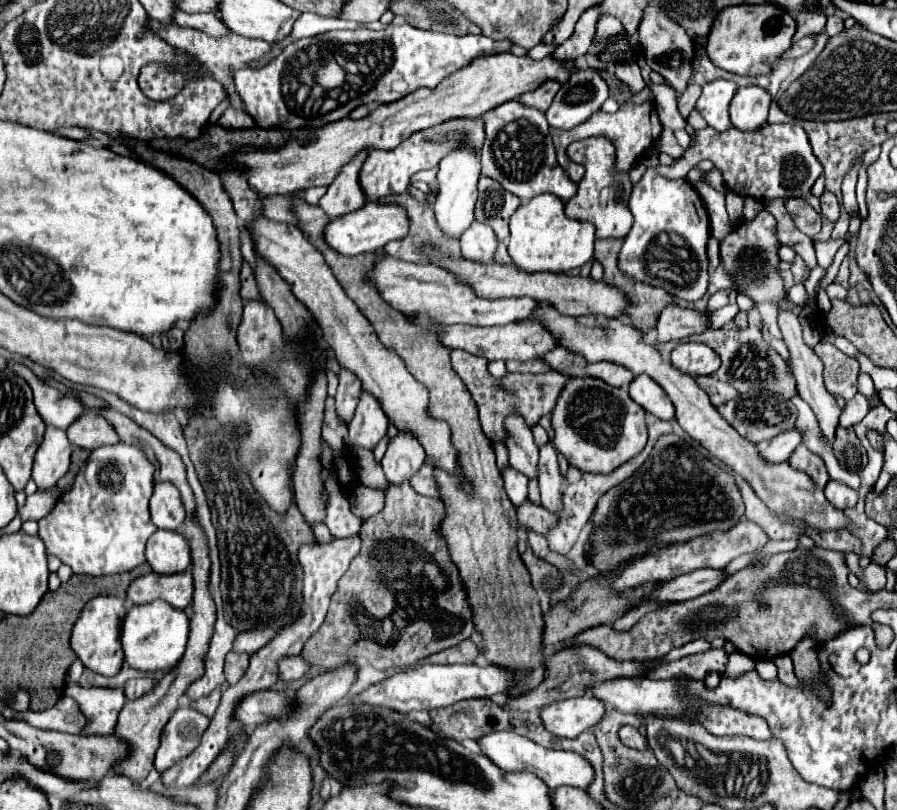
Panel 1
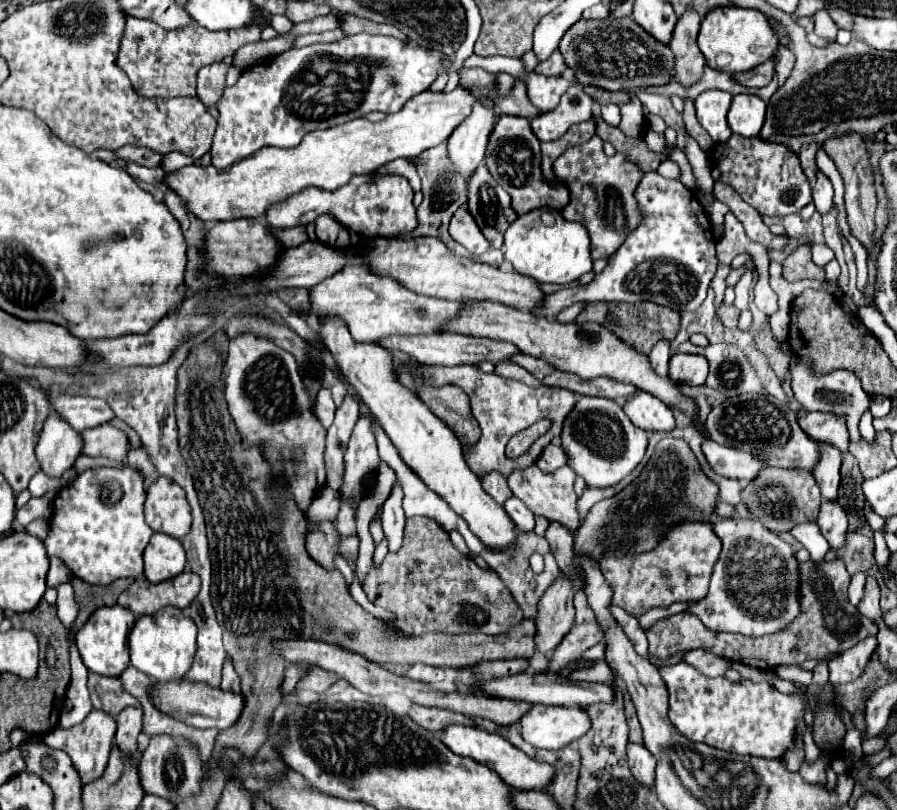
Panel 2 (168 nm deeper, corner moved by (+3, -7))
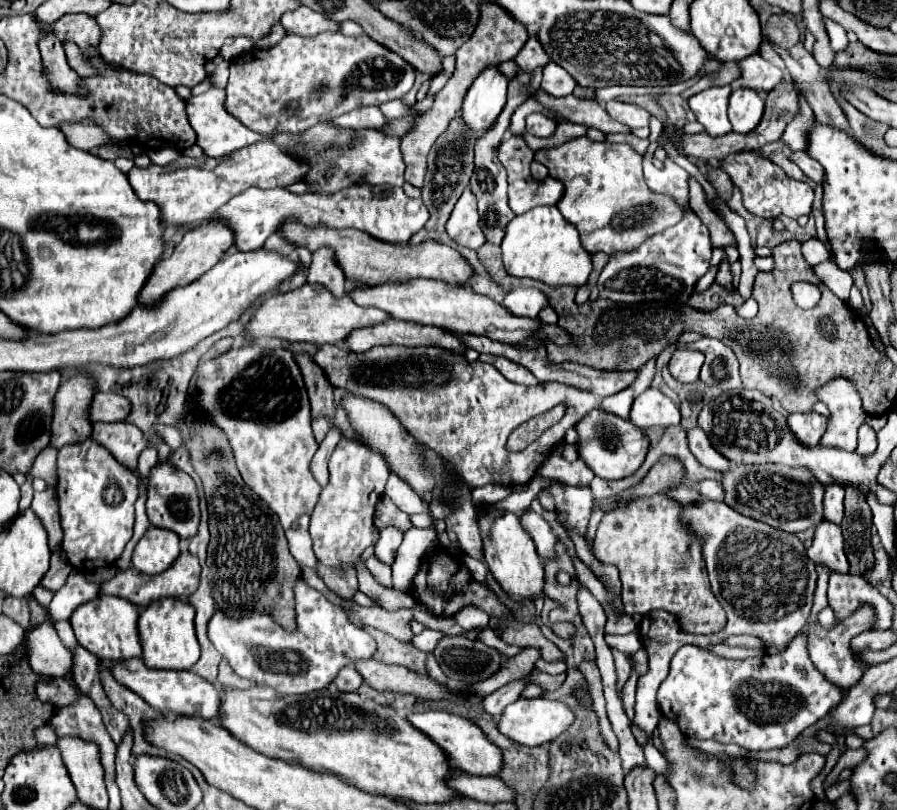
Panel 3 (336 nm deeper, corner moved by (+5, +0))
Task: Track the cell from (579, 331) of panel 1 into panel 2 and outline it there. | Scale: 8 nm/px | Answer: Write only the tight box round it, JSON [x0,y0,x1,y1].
[445,302,703,434]

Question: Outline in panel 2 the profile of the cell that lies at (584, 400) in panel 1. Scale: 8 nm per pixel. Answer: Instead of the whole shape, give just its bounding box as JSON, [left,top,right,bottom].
[561,398,647,488]

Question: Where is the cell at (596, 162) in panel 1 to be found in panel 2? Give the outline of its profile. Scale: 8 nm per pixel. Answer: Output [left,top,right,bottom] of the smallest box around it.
[553,136,643,260]

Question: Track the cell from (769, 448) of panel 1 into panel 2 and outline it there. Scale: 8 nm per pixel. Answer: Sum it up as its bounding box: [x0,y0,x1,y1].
[703,440,767,480]

